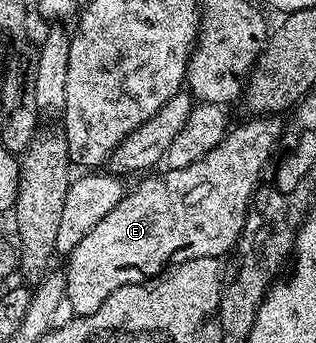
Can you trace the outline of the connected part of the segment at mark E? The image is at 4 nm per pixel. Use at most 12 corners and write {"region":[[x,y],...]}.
{"region":[[283,131],[146,175],[63,268],[74,317],[236,249]]}

